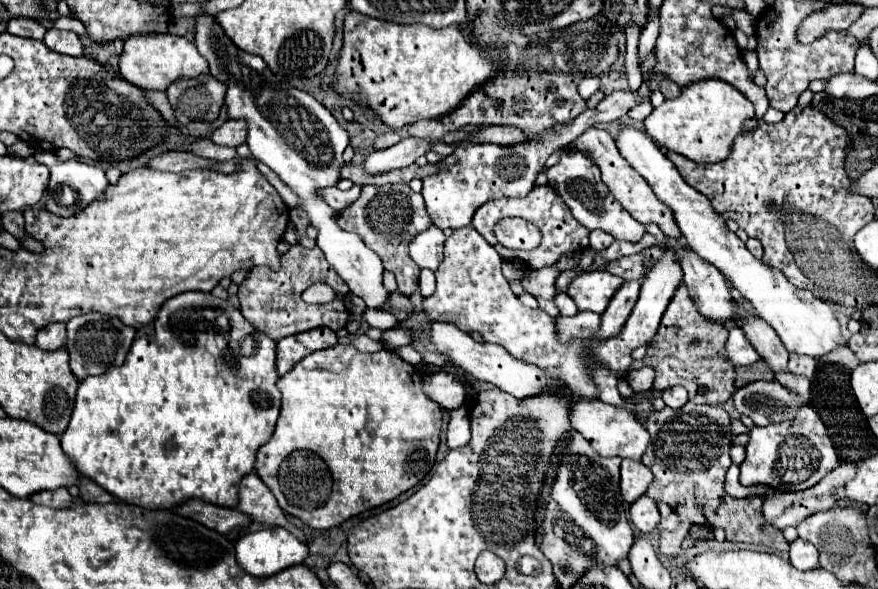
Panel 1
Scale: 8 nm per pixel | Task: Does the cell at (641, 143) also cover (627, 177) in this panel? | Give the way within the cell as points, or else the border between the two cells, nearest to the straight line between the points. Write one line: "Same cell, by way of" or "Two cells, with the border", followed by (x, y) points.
Two cells, with the border (615, 138), (616, 147), (620, 155), (646, 179), (648, 185), (654, 190), (656, 197), (663, 201), (671, 210)

